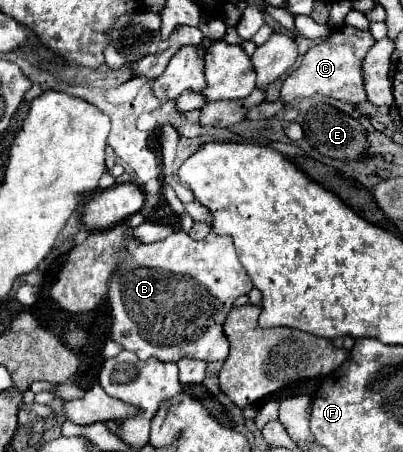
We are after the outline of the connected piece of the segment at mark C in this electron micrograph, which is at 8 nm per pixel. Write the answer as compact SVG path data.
M339 27L335 29L323 43L311 47L305 55L301 65L285 79L281 89L281 101L287 105L293 101L293 97L309 97L313 93L333 97L345 103L359 103L365 101L365 89L361 79L361 63L367 55L367 49L375 39L369 31L359 31L353 27Z

